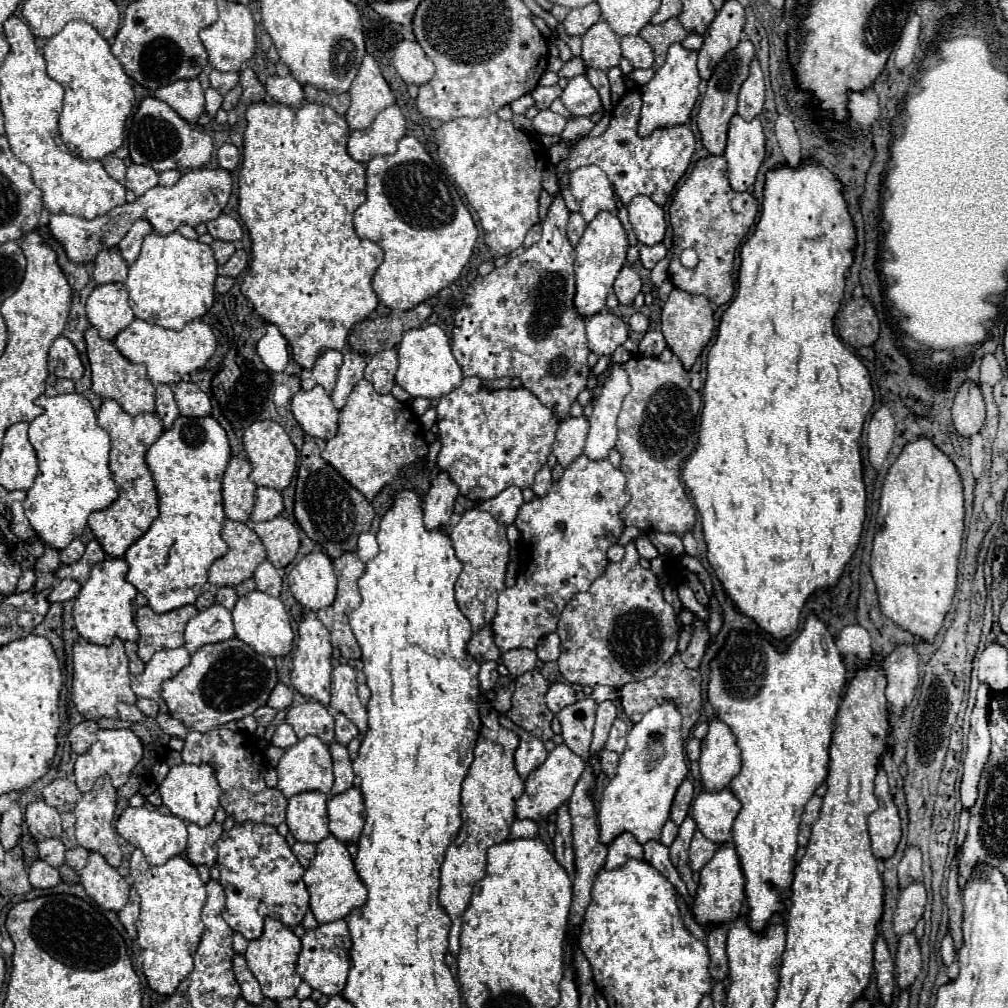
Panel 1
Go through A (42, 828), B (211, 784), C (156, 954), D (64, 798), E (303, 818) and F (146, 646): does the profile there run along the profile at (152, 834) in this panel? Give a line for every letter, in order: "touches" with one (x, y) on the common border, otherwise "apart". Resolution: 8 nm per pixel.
A: apart
B: touches (179, 818)
C: touches (155, 864)
D: apart
E: apart
F: apart

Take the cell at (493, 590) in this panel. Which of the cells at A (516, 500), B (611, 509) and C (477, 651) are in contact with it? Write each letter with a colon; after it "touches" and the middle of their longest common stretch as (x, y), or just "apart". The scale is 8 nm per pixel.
A: touches (490, 514)
B: touches (496, 605)
C: touches (481, 628)

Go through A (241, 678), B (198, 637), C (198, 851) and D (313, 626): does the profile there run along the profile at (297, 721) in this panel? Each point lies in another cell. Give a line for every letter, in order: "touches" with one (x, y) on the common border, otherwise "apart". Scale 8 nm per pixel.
A: apart
B: apart
C: apart
D: touches (317, 701)

